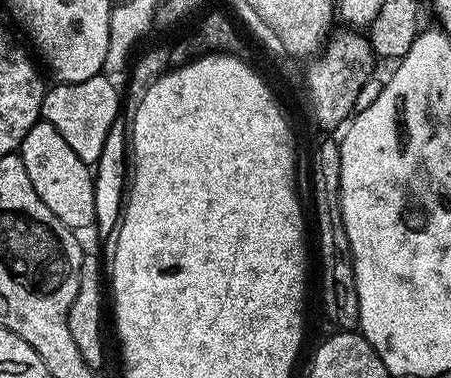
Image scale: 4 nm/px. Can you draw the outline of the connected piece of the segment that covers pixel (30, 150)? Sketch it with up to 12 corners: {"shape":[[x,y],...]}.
{"shape":[[51,123],[19,153],[31,188],[63,225],[96,223],[94,171]]}

